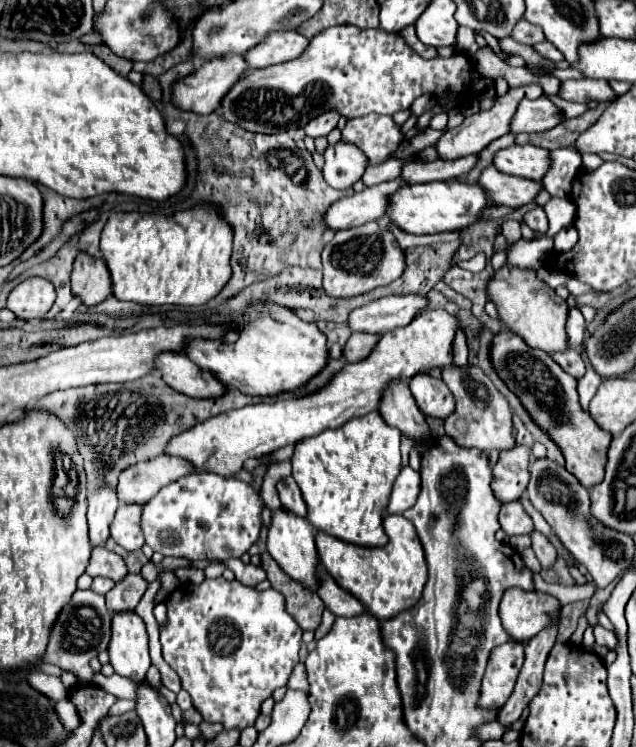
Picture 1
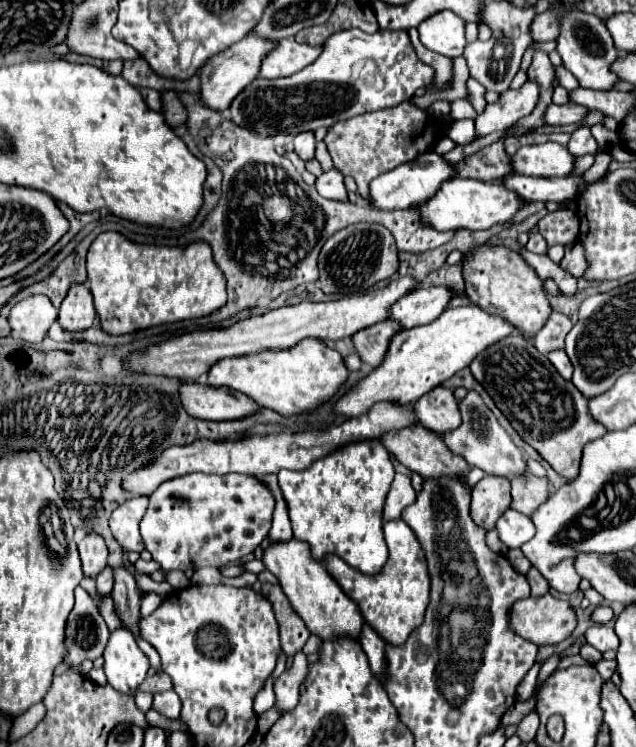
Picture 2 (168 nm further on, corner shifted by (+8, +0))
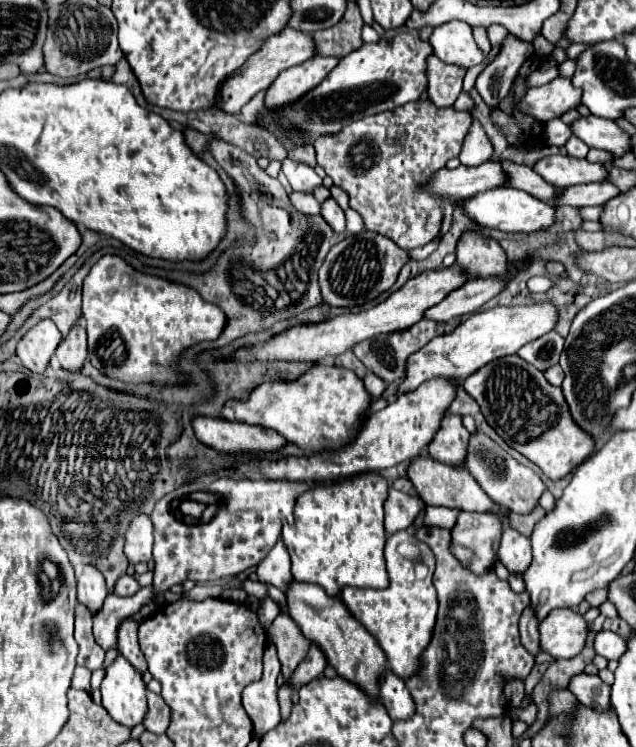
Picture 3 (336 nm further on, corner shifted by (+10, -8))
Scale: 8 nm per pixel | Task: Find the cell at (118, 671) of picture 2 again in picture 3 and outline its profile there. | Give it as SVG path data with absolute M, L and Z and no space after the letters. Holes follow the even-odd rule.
M119 655L105 669L101 695L103 695L103 707L113 721L129 729L143 723L147 715L145 683L141 679L141 673L137 673L123 655Z

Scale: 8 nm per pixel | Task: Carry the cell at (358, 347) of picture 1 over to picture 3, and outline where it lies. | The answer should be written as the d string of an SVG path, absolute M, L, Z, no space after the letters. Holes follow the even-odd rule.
M423 319L419 321L417 325L405 329L405 331L395 331L395 333L387 333L387 335L379 335L379 337L373 337L373 339L367 339L367 341L361 341L353 353L357 355L357 359L369 369L373 371L377 377L381 377L383 381L391 383L391 381L401 381L405 379L405 363L409 359L411 353L415 353L417 349L425 347L433 337L441 335L441 333L451 333L455 327L459 325L459 319L451 319L451 321L429 321L429 319Z

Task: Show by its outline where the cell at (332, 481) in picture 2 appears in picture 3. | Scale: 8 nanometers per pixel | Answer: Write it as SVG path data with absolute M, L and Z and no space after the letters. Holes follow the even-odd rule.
M377 473L347 477L299 495L293 513L295 521L293 525L283 525L281 533L289 549L293 579L319 585L329 597L339 597L343 587L385 589L389 585L383 557L387 541L383 529L385 499L387 481Z

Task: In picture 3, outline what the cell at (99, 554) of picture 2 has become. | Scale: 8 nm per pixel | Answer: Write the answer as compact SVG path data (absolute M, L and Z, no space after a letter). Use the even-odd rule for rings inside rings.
M85 565L77 581L77 601L85 605L91 611L91 615L95 615L103 607L103 601L107 595L109 591L103 575L97 573L93 565Z

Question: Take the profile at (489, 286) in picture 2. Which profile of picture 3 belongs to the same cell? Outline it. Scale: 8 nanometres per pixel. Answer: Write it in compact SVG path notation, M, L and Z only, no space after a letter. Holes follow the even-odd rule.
M465 231L459 237L455 255L457 255L457 265L463 267L463 269L467 269L475 277L489 277L489 275L501 275L501 273L505 273L505 265L507 265L505 251L501 249L501 245L493 237L485 237L479 231Z

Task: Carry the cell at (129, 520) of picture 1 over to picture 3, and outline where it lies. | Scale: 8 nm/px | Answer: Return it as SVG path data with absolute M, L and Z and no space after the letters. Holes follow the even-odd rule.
M137 515L127 529L125 555L131 563L149 561L153 549L153 523L147 515Z

